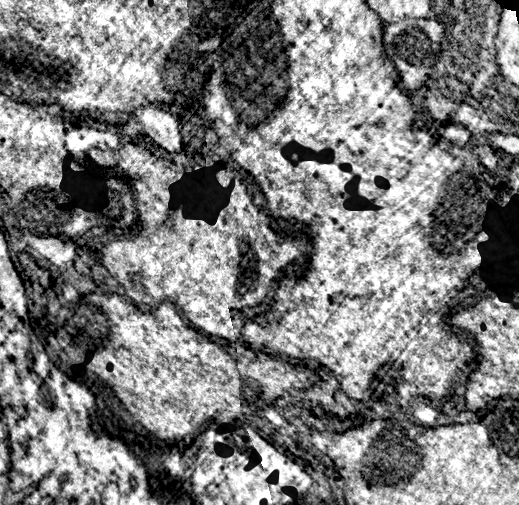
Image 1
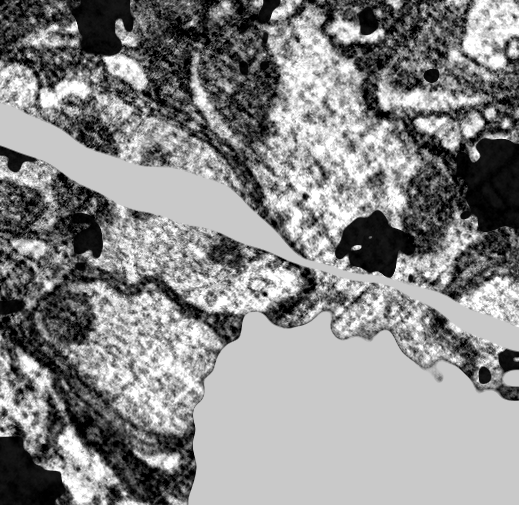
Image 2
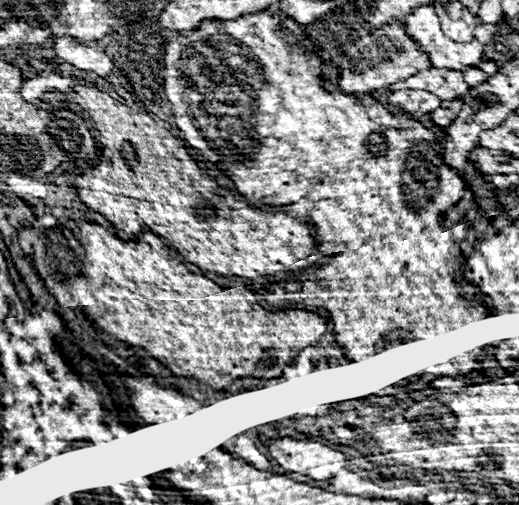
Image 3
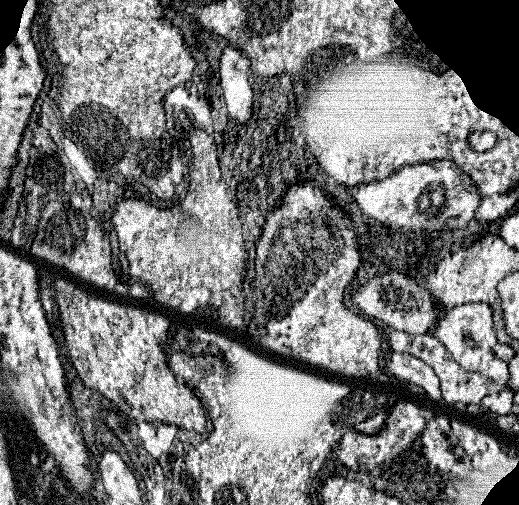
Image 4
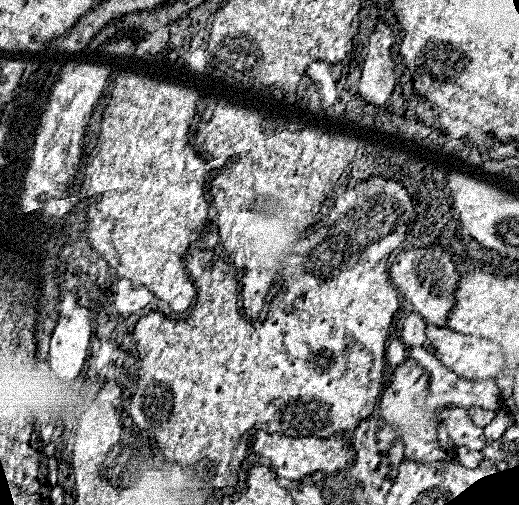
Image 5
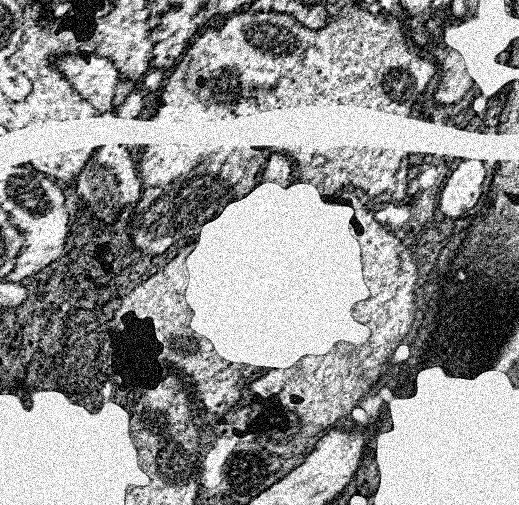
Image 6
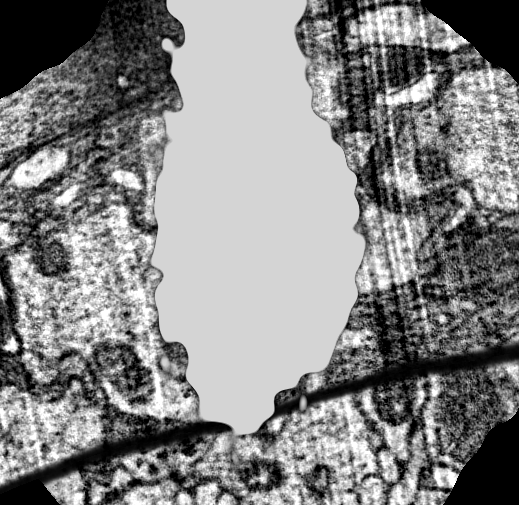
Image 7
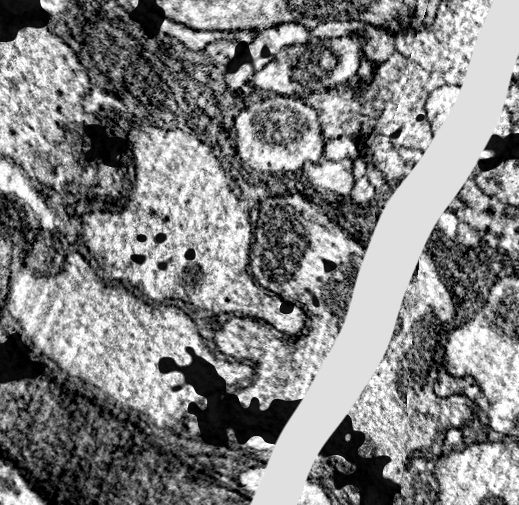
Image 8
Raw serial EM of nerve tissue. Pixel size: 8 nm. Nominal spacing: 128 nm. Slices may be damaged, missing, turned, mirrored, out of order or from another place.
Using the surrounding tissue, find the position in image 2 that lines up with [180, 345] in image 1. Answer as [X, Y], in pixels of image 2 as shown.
[168, 324]

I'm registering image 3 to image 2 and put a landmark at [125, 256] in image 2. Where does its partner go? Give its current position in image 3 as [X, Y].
[121, 200]

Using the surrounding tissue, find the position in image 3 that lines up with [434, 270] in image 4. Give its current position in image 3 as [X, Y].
[352, 29]

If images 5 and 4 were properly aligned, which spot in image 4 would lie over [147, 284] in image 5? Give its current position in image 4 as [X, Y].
[156, 413]

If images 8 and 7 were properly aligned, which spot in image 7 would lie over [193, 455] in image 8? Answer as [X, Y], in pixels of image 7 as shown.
[101, 131]

